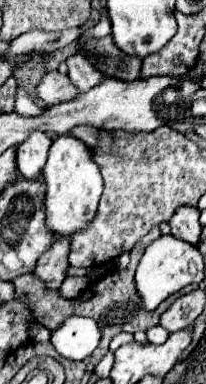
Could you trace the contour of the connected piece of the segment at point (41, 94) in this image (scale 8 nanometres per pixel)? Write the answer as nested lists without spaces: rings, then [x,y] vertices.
[[[47,71],[39,85],[37,85],[37,97],[47,105],[55,105],[55,103],[63,103],[69,101],[77,95],[79,91],[73,87],[73,83],[69,81],[67,75],[59,73],[59,71]]]

